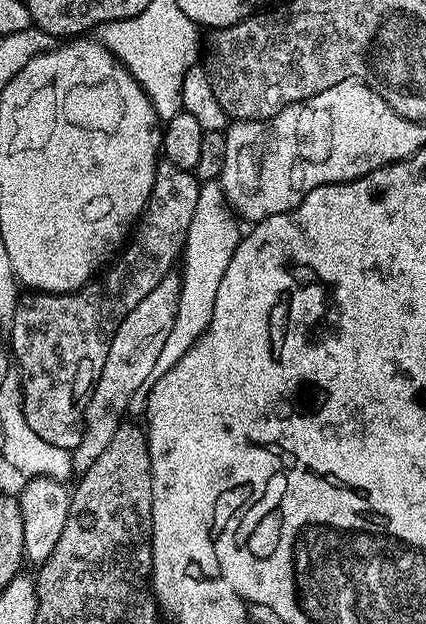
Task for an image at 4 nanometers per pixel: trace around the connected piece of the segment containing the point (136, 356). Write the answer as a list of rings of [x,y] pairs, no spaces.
[[[176,271],[162,276],[155,290],[151,290],[151,294],[123,318],[115,334],[108,337],[107,362],[103,362],[103,374],[99,374],[99,382],[93,388],[85,411],[85,433],[79,446],[72,449],[74,473],[86,472],[91,462],[107,450],[111,438],[115,438],[115,430],[126,419],[131,398],[144,389],[153,376],[155,362],[159,362],[159,350],[163,350],[163,342],[167,342],[167,334],[171,334],[175,322],[180,293],[181,278]]]

